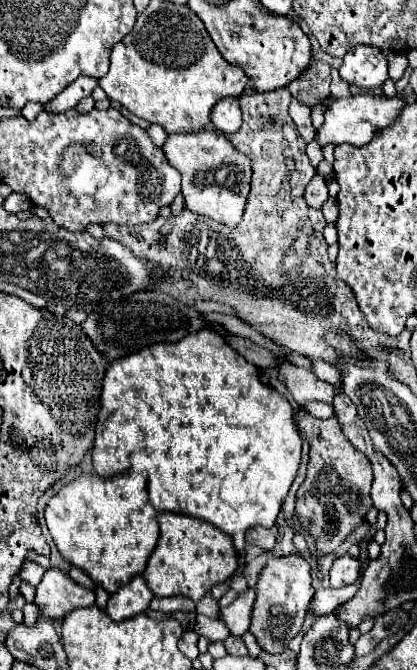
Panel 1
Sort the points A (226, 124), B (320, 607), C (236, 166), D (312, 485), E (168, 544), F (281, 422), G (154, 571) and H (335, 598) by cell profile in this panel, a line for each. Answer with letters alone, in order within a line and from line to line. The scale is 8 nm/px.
A
B H
C
D
E G
F

